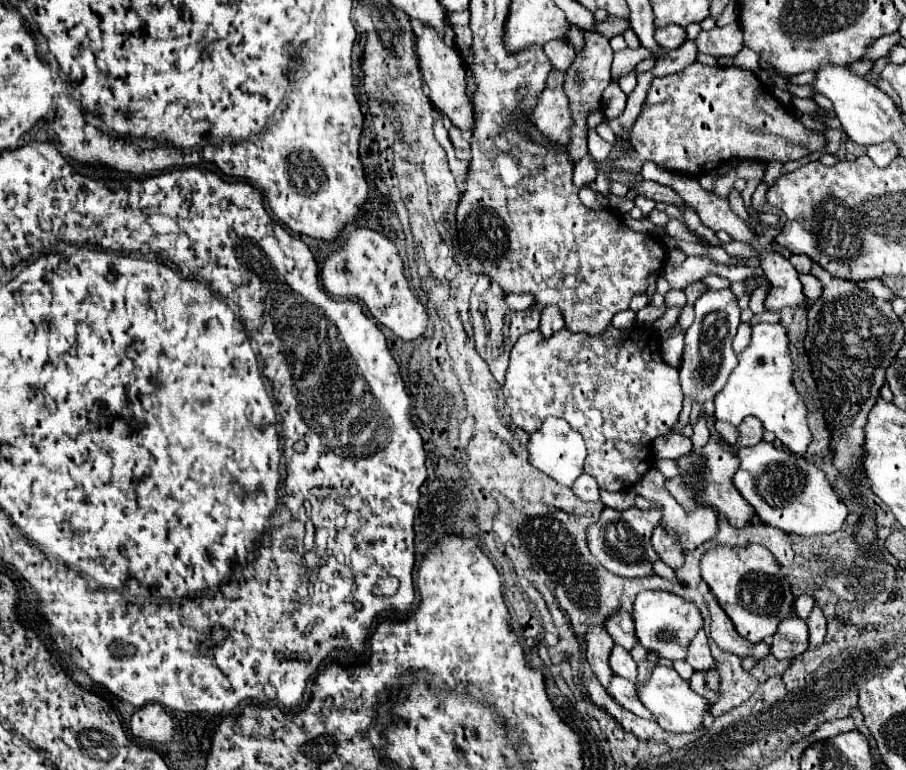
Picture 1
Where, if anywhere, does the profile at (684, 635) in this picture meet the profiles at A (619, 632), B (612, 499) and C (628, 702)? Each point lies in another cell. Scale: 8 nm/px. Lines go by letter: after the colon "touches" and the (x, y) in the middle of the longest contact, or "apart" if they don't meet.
A: touches (633, 628)
B: apart
C: apart

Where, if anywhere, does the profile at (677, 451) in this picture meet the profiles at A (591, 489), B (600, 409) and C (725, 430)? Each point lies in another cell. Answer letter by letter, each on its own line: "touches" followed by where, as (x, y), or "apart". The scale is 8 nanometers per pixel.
A: apart
B: touches (653, 441)
C: apart

